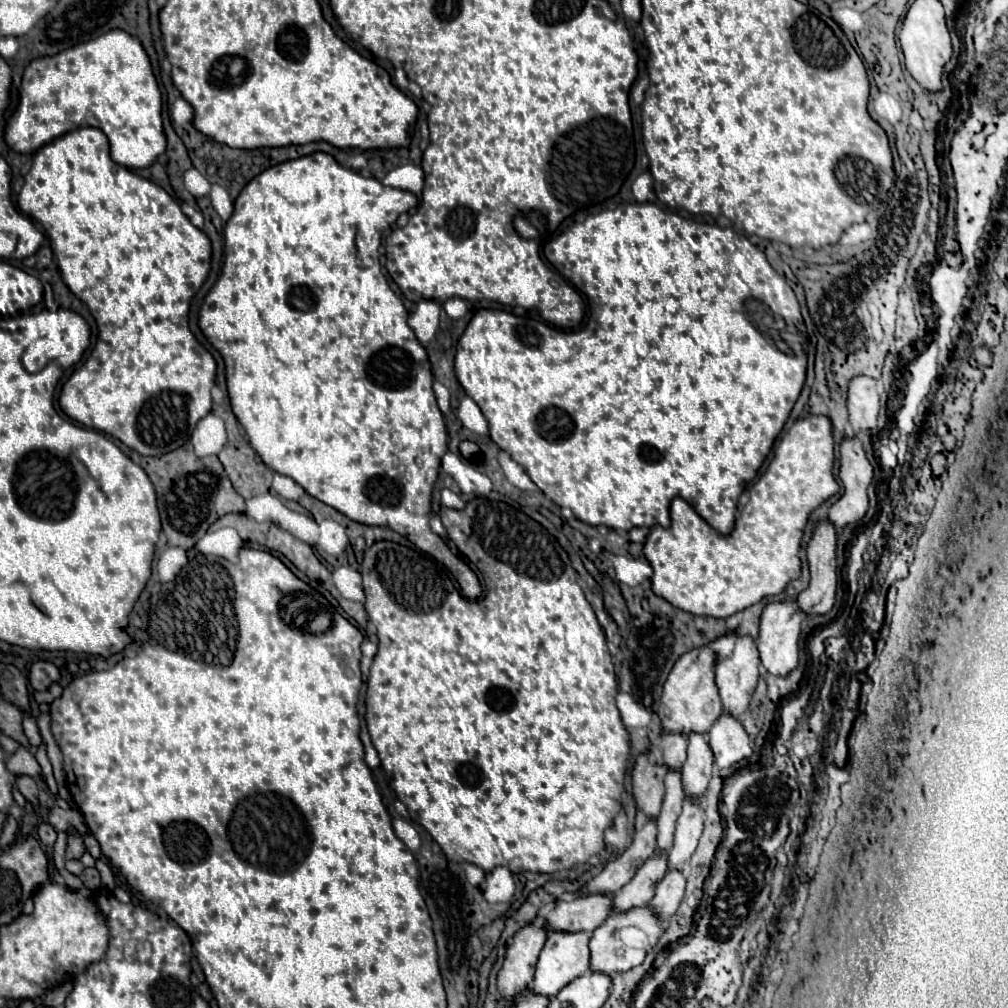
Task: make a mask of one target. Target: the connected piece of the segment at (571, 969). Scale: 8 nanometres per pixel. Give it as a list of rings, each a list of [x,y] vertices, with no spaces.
[[[551,931],[551,935],[547,935],[545,947],[539,955],[537,961],[537,969],[535,969],[535,979],[533,979],[533,993],[543,995],[553,999],[565,985],[569,985],[573,979],[585,975],[589,971],[587,967],[587,959],[589,959],[589,935],[587,933],[561,933],[561,931]]]

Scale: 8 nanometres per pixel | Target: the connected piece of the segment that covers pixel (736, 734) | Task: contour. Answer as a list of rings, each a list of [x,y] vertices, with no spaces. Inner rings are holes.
[[[723,713],[717,723],[707,733],[711,753],[715,757],[715,767],[725,769],[733,763],[749,757],[751,751],[751,739],[745,733],[743,725],[737,719],[731,719],[731,715]]]

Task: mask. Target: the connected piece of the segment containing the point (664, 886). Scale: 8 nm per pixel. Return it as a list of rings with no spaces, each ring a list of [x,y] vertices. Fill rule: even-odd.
[[[669,871],[659,883],[659,887],[655,889],[655,895],[647,903],[647,907],[661,921],[669,921],[669,917],[677,911],[683,899],[683,893],[685,893],[685,875],[681,871]]]

